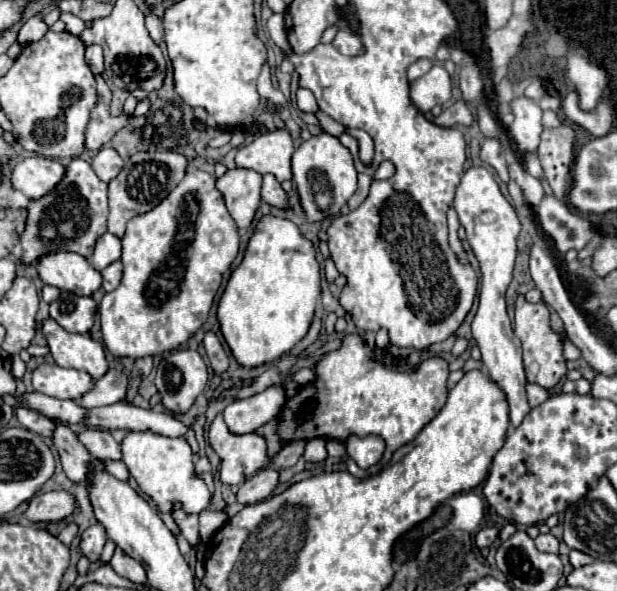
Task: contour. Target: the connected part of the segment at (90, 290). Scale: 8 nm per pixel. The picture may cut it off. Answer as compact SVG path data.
M49 253L35 261L43 283L77 295L93 295L101 287L101 273L79 253Z

